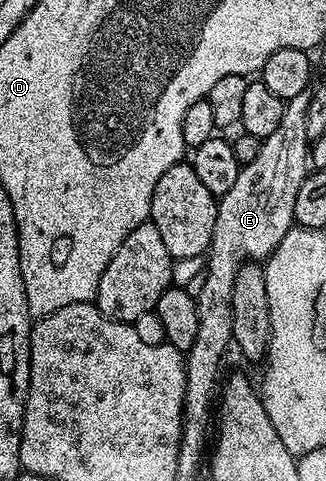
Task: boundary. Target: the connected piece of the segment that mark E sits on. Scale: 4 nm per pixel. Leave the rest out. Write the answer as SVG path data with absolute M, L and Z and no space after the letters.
M302 94L285 102L282 121L278 125L278 129L274 129L274 133L270 133L270 137L263 139L254 161L241 166L238 181L234 181L234 189L230 189L230 193L219 196L216 204L212 246L206 255L204 281L201 292L194 296L198 309L198 337L194 337L194 345L190 345L184 360L182 431L185 436L205 433L208 409L211 405L213 408L214 396L217 394L218 384L222 379L220 362L223 361L228 347L230 351L233 346L232 286L238 269L249 261L267 260L273 249L282 241L282 237L286 237L286 233L291 231L294 226L294 197L298 197L298 189L302 189L302 181L310 174L310 140L306 133L308 101L309 96Z

